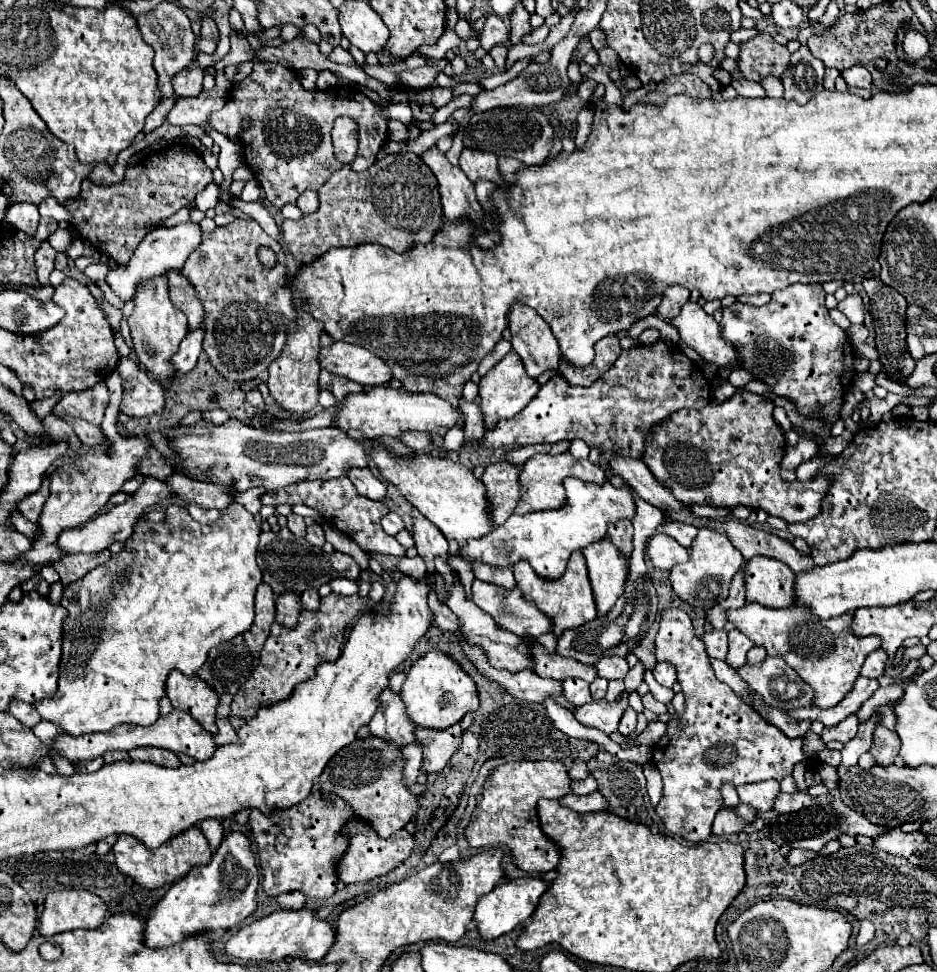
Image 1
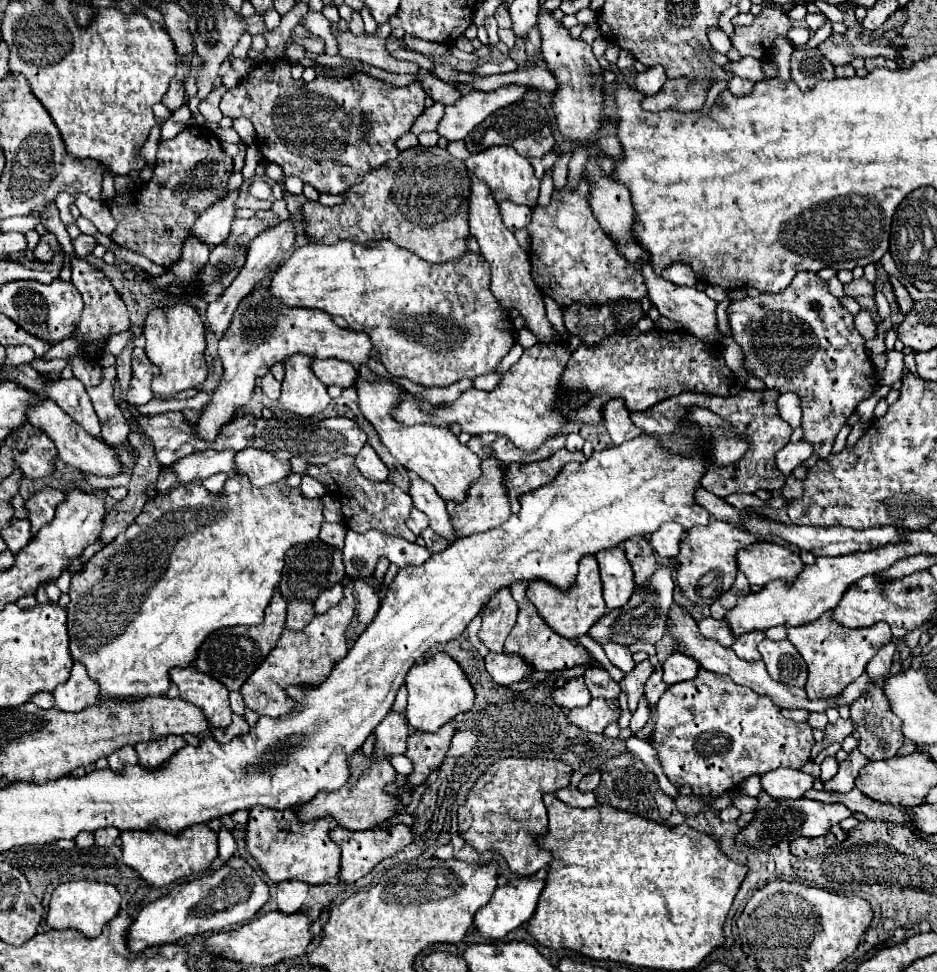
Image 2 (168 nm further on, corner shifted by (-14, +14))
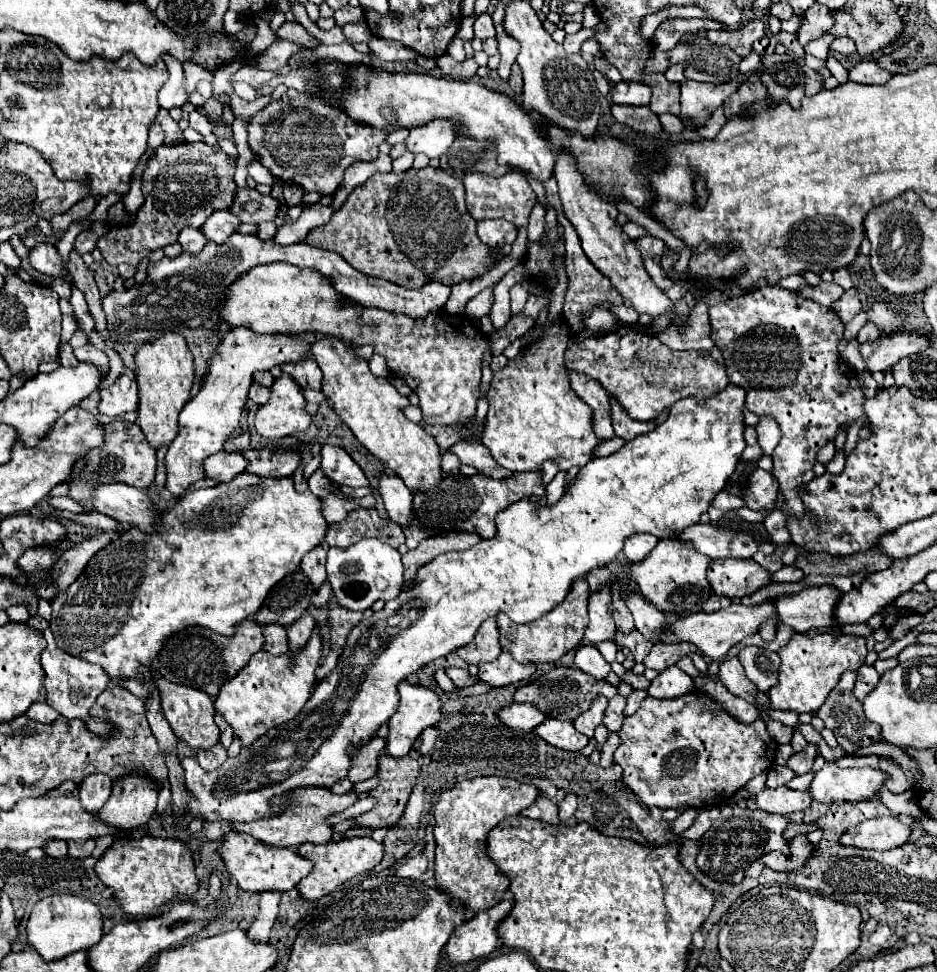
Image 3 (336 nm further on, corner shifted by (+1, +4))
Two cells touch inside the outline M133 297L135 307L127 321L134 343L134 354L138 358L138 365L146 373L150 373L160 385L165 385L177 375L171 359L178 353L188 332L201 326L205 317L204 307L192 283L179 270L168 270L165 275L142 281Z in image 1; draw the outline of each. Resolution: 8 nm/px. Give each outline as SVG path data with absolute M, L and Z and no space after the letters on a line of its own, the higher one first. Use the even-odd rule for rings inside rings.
M168 270L165 277L167 277L168 295L172 305L187 316L189 331L197 329L201 326L205 313L194 286L179 270Z
M165 275L142 281L136 295L133 297L135 307L127 321L134 343L134 354L138 358L138 365L146 373L150 373L160 385L165 385L169 379L177 375L176 367L171 364L171 359L174 354L178 353L182 340L188 335L187 316L172 305L168 295L168 282Z

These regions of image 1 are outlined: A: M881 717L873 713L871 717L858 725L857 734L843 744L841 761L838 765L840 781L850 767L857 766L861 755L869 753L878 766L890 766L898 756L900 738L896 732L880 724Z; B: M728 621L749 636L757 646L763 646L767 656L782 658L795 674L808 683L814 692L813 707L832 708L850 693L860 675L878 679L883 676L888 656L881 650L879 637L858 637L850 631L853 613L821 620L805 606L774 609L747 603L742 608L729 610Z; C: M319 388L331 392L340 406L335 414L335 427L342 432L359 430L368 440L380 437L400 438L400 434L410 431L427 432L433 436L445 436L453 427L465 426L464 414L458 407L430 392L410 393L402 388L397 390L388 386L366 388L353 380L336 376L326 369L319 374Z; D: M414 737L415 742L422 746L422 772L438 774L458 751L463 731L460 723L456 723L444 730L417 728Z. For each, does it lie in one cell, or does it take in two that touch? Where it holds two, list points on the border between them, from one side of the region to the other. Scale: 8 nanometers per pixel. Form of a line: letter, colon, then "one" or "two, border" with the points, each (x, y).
A: two, border (879, 722), (873, 729), (869, 752)
B: two, border (880, 649), (873, 651), (863, 661), (859, 670), (861, 674)
C: two, border (366, 389), (348, 393), (340, 404)
D: one

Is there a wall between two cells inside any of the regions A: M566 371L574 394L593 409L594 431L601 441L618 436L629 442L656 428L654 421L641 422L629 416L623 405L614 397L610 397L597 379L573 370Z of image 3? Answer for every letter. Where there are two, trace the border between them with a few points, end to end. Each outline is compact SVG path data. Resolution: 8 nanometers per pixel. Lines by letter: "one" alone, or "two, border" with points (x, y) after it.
A: two, border (610, 397), (609, 417), (615, 435)

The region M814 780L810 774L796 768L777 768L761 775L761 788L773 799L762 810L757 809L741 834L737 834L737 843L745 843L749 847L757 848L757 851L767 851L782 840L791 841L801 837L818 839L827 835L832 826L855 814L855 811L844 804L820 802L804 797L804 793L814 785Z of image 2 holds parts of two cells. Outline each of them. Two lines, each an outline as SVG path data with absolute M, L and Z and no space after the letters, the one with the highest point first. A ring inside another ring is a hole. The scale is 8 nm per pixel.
M777 768L761 775L761 788L778 800L803 798L814 785L815 778L796 768Z
M806 797L787 800L772 799L768 802L768 806L764 806L762 810L757 809L741 834L737 834L736 841L739 844L745 843L749 847L757 848L757 851L767 851L782 840L791 841L801 837L818 839L827 835L832 826L840 824L842 820L853 814L855 811L839 803L820 802Z

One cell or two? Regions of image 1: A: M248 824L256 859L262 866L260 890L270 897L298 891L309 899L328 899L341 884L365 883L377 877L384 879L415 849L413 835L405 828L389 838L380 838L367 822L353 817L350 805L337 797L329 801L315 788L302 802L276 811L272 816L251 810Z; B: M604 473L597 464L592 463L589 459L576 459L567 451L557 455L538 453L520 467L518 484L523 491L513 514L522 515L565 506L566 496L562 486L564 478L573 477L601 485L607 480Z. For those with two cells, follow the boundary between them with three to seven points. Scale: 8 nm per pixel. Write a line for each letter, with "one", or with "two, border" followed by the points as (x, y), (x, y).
A: two, border (352, 816), (340, 829), (346, 838), (345, 850), (335, 864), (335, 873), (340, 884)
B: one

